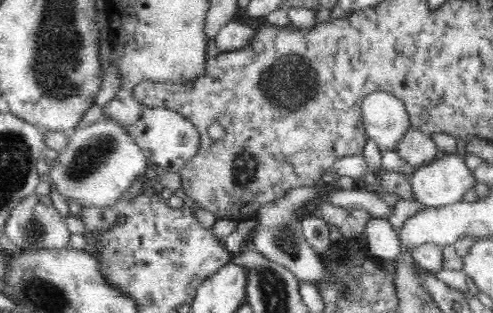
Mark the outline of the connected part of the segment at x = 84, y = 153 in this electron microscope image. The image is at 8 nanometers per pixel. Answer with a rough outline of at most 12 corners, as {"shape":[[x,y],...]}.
{"shape":[[118,123],[68,132],[49,169],[70,207],[111,205],[146,156]]}

